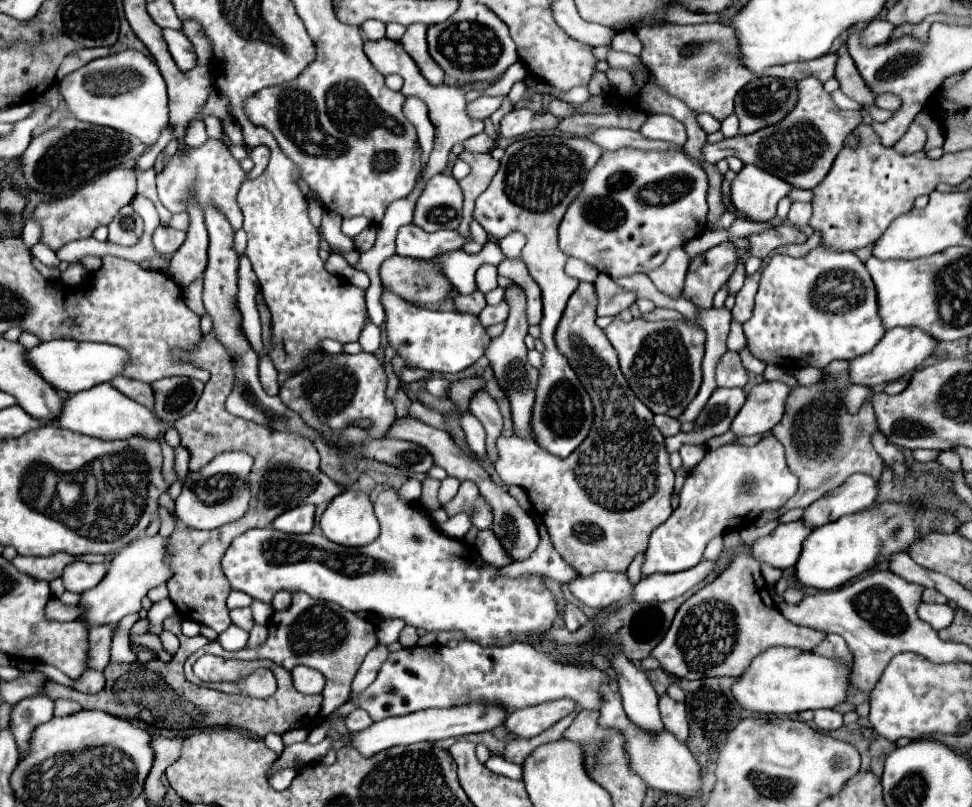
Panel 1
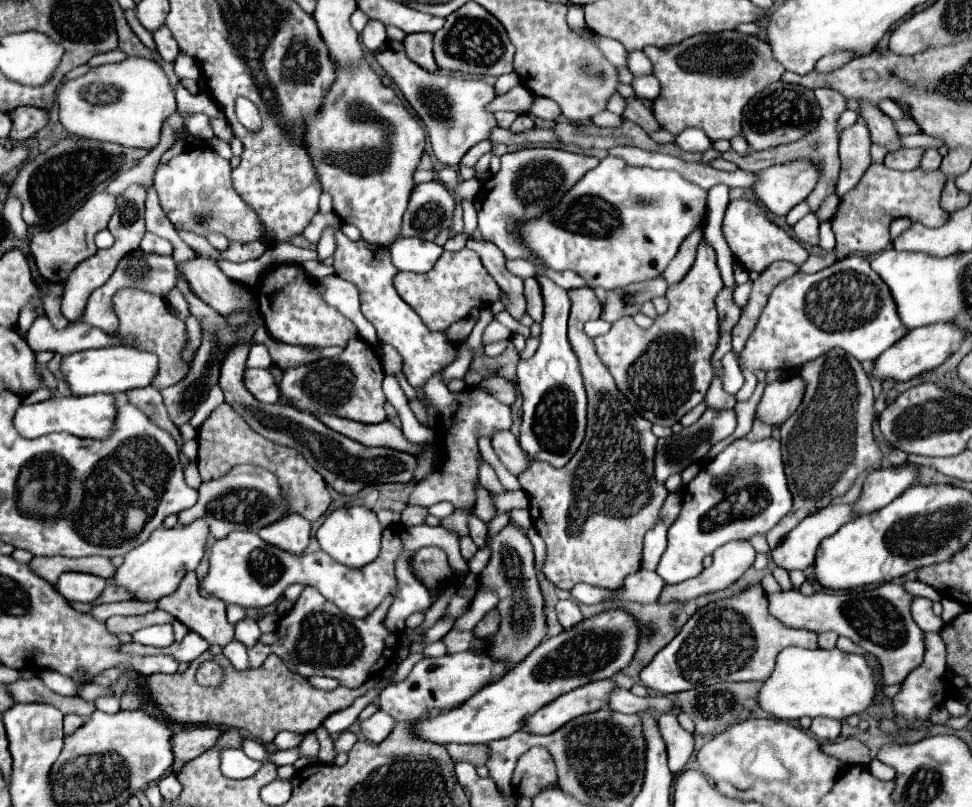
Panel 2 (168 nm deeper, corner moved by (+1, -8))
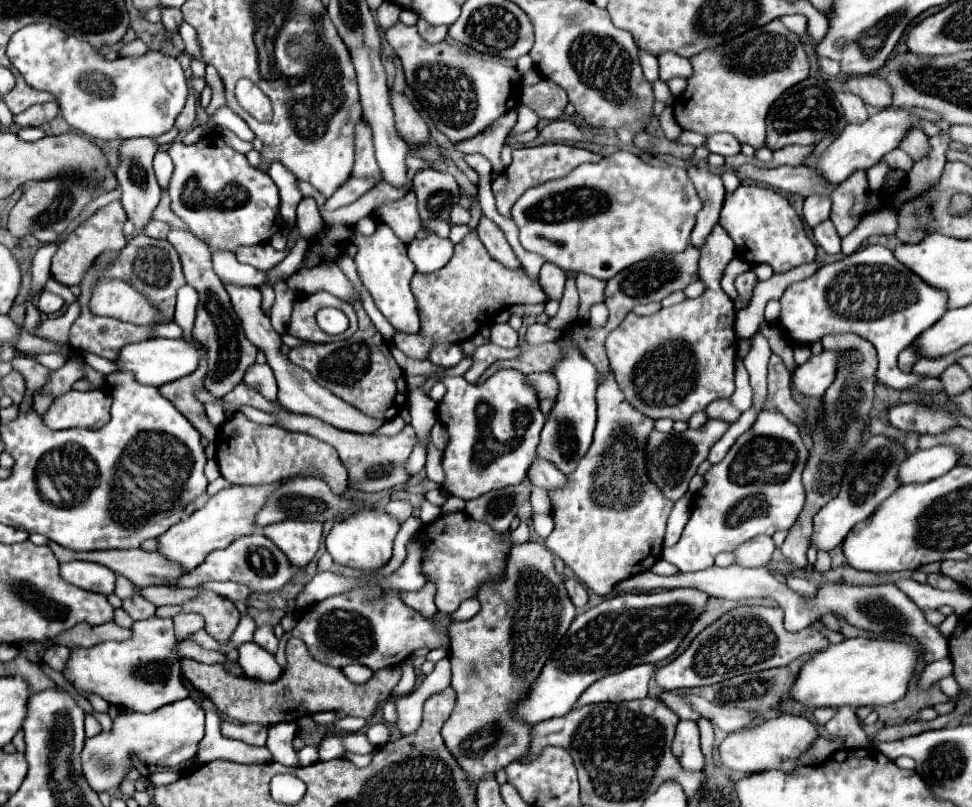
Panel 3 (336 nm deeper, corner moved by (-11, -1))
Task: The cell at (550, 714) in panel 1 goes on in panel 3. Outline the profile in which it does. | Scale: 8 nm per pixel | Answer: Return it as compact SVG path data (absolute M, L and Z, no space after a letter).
M635 665L621 673L603 677L595 681L583 695L579 697L575 707L583 707L589 703L605 703L605 701L631 701L647 697L647 683L655 675L657 665Z

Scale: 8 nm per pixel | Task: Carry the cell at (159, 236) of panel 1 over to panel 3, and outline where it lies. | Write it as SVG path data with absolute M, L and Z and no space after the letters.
M151 221L145 227L145 235L153 237L153 239L165 239L167 233L169 233L169 225L163 221Z

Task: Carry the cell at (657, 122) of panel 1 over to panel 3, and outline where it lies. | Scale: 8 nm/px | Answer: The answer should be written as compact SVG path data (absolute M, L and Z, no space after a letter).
M715 133L707 139L707 149L711 153L719 153L723 157L729 157L729 155L741 153L741 143L735 137L731 137L729 133Z

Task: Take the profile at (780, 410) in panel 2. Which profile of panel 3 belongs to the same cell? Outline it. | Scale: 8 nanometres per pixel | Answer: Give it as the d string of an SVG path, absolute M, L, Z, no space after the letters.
M821 351L813 355L805 365L795 369L793 387L805 397L821 397L827 387L835 381L839 367L839 355L831 351Z

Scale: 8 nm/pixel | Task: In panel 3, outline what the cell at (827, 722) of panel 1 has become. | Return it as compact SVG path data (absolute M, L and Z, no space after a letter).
M839 707L833 719L825 725L829 735L833 737L843 737L845 747L867 747L869 737L865 735L861 721L855 715L853 707Z

